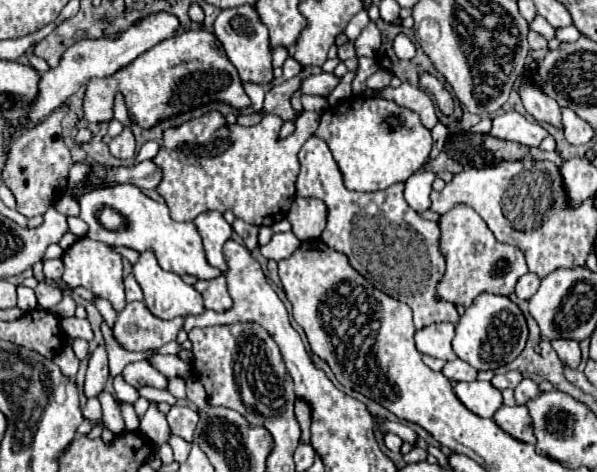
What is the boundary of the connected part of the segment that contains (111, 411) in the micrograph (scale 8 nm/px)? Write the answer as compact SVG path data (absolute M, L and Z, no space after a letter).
M101 392L101 396L99 396L99 402L101 402L101 406L103 406L103 422L105 422L105 426L111 430L111 432L123 432L123 420L119 418L119 402L111 396L111 394L107 394L107 392Z

